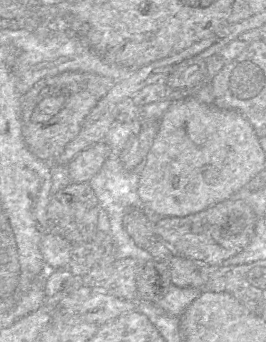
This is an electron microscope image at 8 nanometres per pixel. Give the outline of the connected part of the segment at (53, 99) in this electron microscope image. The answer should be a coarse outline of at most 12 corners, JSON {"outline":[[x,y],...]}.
{"outline":[[70,71],[21,101],[29,151],[53,162],[114,85]]}

